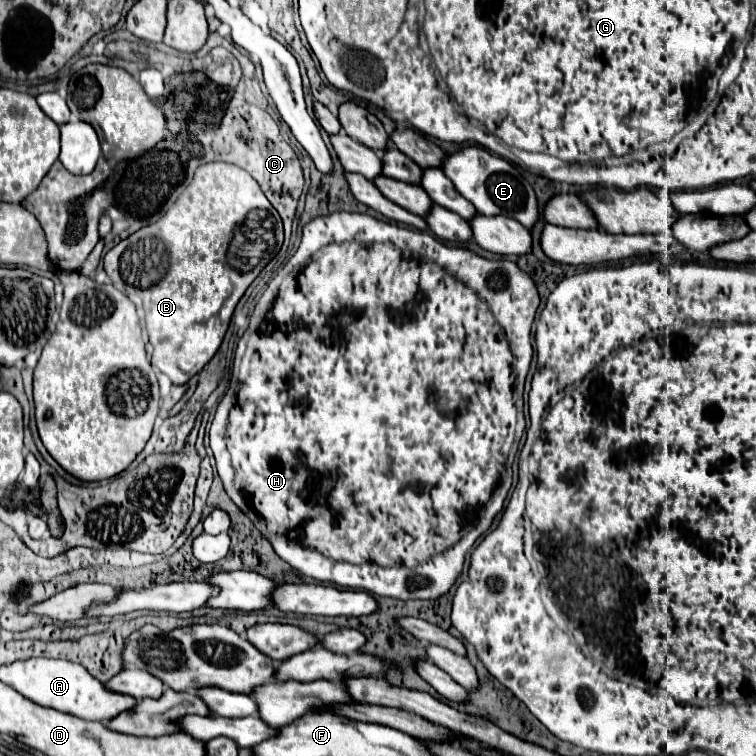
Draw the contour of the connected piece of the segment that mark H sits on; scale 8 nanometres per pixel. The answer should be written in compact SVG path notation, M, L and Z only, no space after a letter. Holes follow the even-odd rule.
M336 212L336 214L330 214L330 216L320 216L320 218L314 218L310 224L304 226L304 232L302 232L302 242L300 242L300 248L296 250L296 254L290 258L290 262L282 268L284 274L288 276L282 276L280 278L280 270L278 274L272 278L272 282L268 284L268 288L264 290L260 302L256 304L254 312L252 312L252 318L250 318L250 326L248 326L245 332L248 332L248 348L246 348L246 354L240 362L240 374L238 374L238 380L232 380L232 384L229 383L229 387L222 398L222 402L219 403L214 419L210 427L210 448L214 454L216 466L218 466L218 474L224 482L224 488L228 492L228 496L234 500L234 504L262 530L262 534L266 536L266 540L274 546L276 554L286 560L292 568L296 568L298 572L318 580L318 582L334 582L342 588L356 588L356 590L366 590L370 594L376 594L376 596L390 596L390 598L398 598L398 600L416 600L416 598L422 598L422 600L436 600L440 596L444 596L456 582L456 578L462 574L462 566L464 566L464 560L466 560L466 554L468 550L474 546L474 542L490 528L494 516L502 510L504 502L508 495L508 492L512 486L512 470L510 460L513 462L513 457L508 459L508 452L510 452L510 446L514 442L514 426L515 430L515 442L509 456L516 456L518 451L519 441L526 430L526 420L523 413L523 393L521 389L524 388L526 372L530 368L530 360L532 360L532 344L530 344L530 328L532 328L532 322L534 322L534 316L536 316L536 310L540 306L540 296L538 296L538 290L532 282L532 278L528 274L524 274L514 262L508 262L508 260L502 260L502 262L496 262L496 260L486 260L486 258L480 258L476 254L472 254L470 250L466 248L450 248L446 244L442 244L440 240L436 240L432 234L428 232L420 232L420 230L414 230L414 228L406 228L406 226L398 226L398 224L390 224L390 222L382 222L382 220L376 220L368 214L354 214L354 212ZM296 266L304 266L300 272L292 272L288 274L288 270L296 270ZM306 518L314 518L314 530L310 528L312 522L308 522Z

